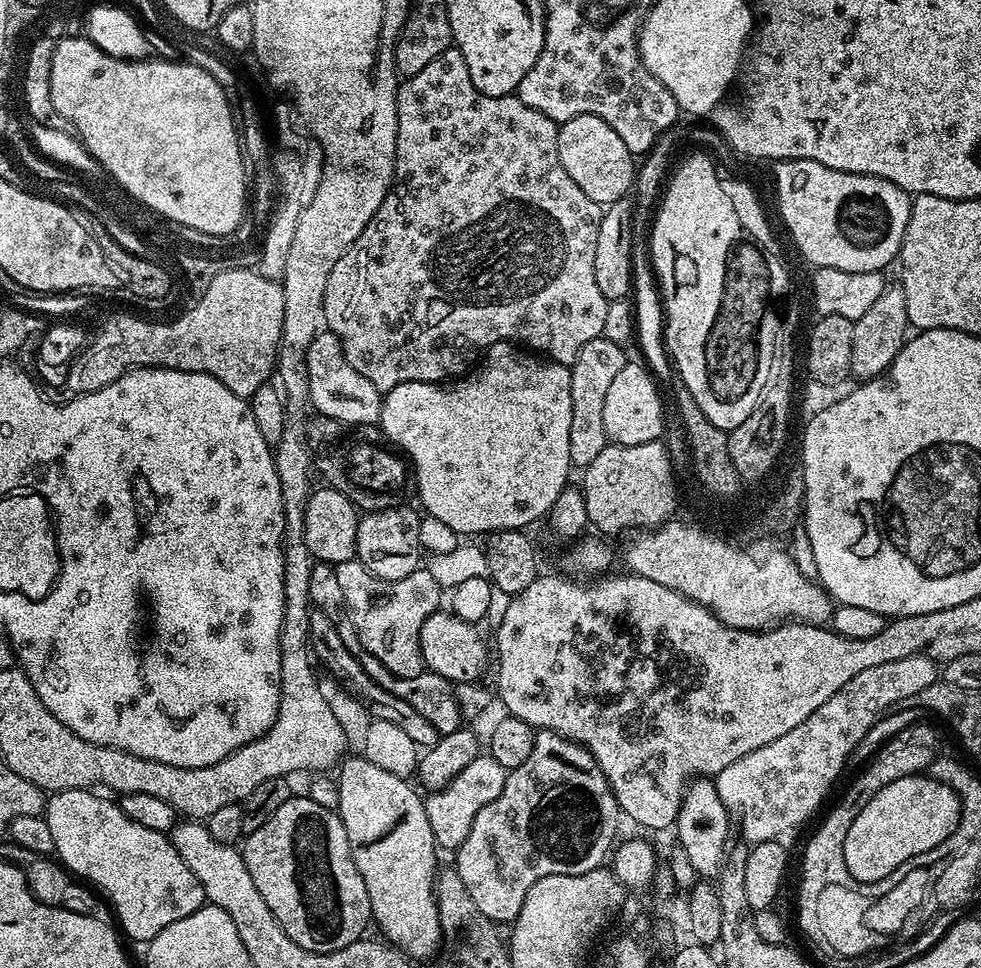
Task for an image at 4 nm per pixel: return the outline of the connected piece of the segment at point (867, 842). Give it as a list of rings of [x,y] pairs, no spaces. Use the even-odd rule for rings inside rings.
[[[929,774],[900,776],[894,782],[881,784],[875,794],[864,803],[864,814],[860,816],[848,836],[847,859],[852,872],[861,880],[873,880],[884,875],[889,868],[895,868],[906,856],[920,856],[926,850],[934,850],[938,842],[946,842],[950,834],[959,826],[960,797],[950,786]]]

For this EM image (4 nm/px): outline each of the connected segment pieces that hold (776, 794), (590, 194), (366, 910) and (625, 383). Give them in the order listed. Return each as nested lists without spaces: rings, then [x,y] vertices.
[[[929,656],[898,658],[898,662],[870,666],[870,670],[862,670],[862,674],[846,682],[834,698],[822,702],[802,726],[794,726],[782,738],[774,738],[774,742],[738,758],[738,762],[730,762],[714,779],[729,817],[740,823],[743,839],[749,845],[761,844],[798,827],[827,798],[844,763],[867,738],[876,719],[887,708],[903,705],[910,694],[926,690],[937,679],[937,661]]]
[[[582,114],[578,118],[570,118],[559,125],[554,136],[560,164],[578,182],[578,190],[586,194],[586,198],[594,198],[601,206],[607,206],[625,199],[633,191],[638,169],[637,161],[626,150],[626,142],[602,122],[602,118]]]
[[[293,794],[258,830],[243,837],[242,851],[262,902],[270,906],[270,914],[298,946],[311,952],[333,952],[367,933],[364,931],[372,920],[370,894],[366,894],[366,882],[354,866],[339,811],[314,802],[306,794]]]
[[[626,362],[621,372],[614,378],[606,393],[606,403],[602,410],[602,422],[606,426],[609,441],[622,446],[642,446],[642,442],[654,442],[663,437],[664,404],[656,389],[657,377],[643,363]]]

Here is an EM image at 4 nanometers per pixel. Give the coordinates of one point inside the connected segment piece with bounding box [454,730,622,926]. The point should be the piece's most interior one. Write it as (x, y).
(557, 814)

